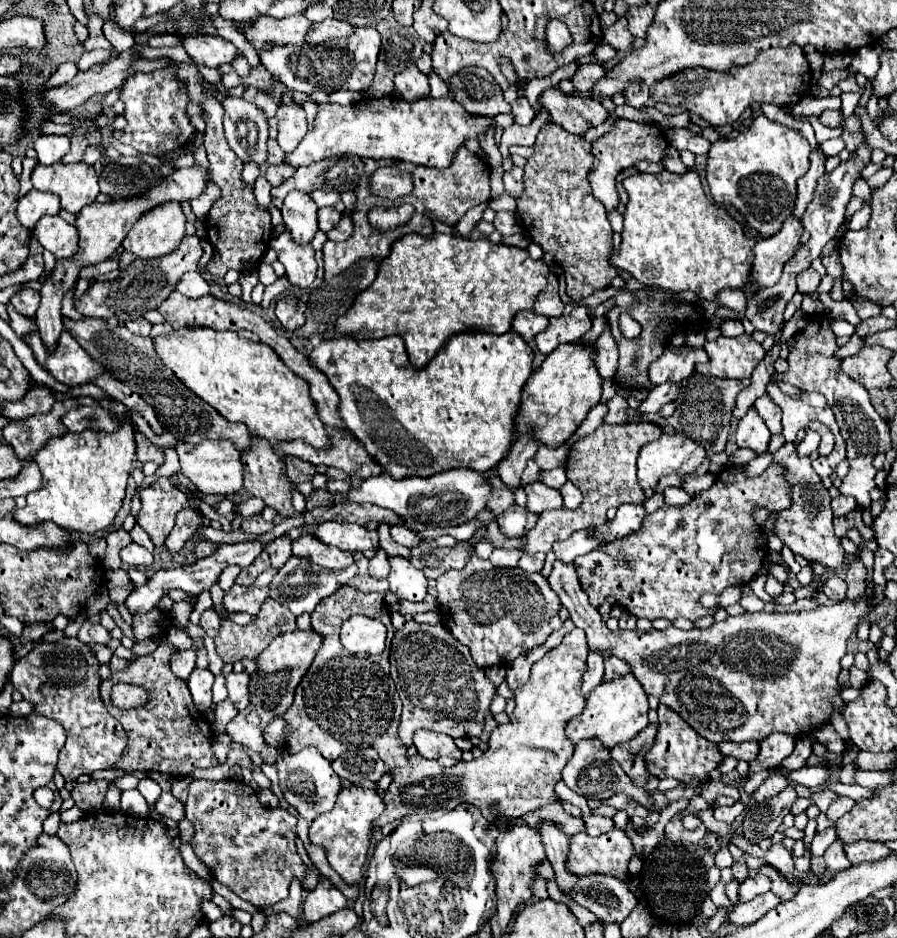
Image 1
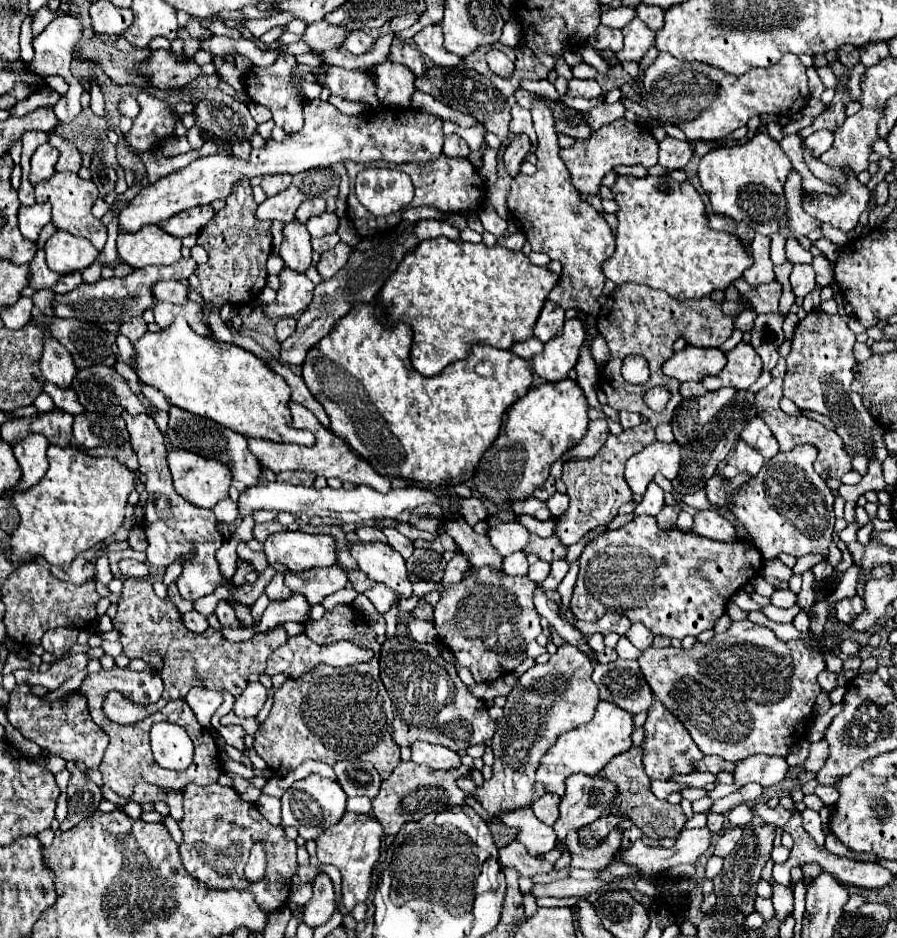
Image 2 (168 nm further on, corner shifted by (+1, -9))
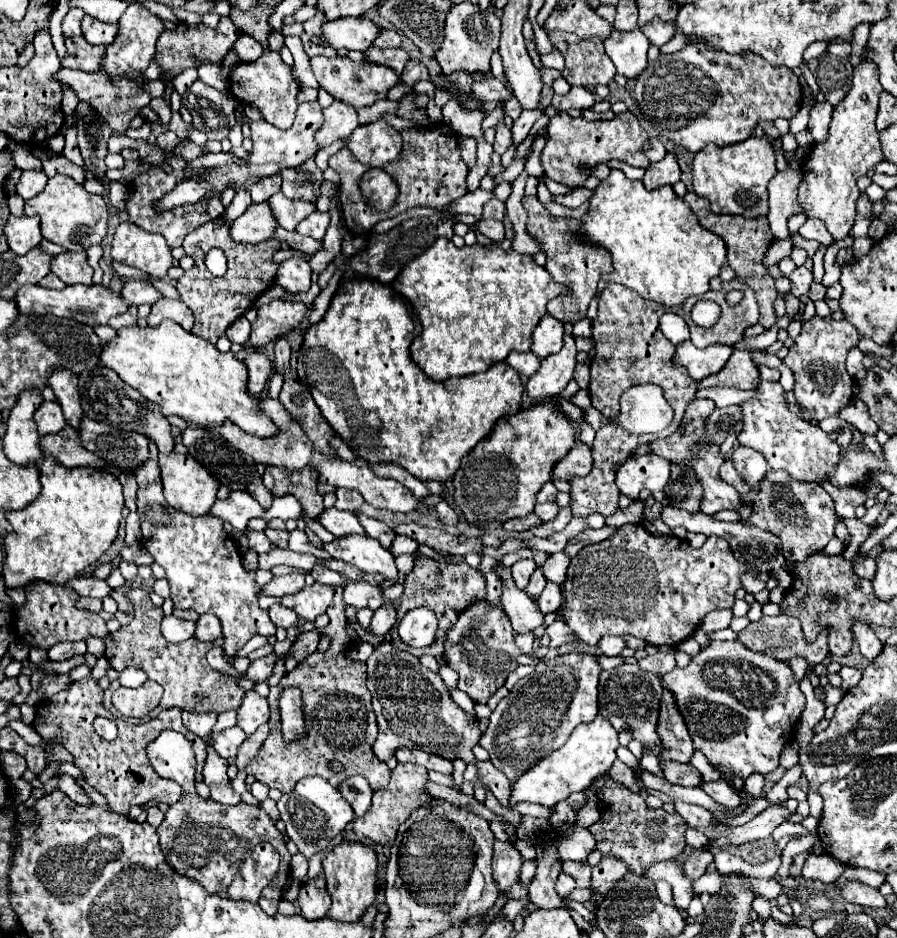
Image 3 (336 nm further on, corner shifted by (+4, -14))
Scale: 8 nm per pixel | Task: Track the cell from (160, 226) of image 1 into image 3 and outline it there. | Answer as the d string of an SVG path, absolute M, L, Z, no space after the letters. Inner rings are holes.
M120 222L112 242L112 260L134 266L152 278L164 278L172 266L172 254L160 234L146 232L132 222Z

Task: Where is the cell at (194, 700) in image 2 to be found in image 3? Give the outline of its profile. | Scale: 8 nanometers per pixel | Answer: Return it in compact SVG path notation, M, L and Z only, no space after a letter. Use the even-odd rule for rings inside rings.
M182 712L182 718L184 726L200 738L206 738L212 732L212 726L216 724L216 716L196 716L194 712Z

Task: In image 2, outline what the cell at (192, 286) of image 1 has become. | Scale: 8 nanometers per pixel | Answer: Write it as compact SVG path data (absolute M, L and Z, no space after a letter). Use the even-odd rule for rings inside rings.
M167 281L167 283L155 283L155 299L167 301L167 303L187 303L189 301L189 287L179 281Z

